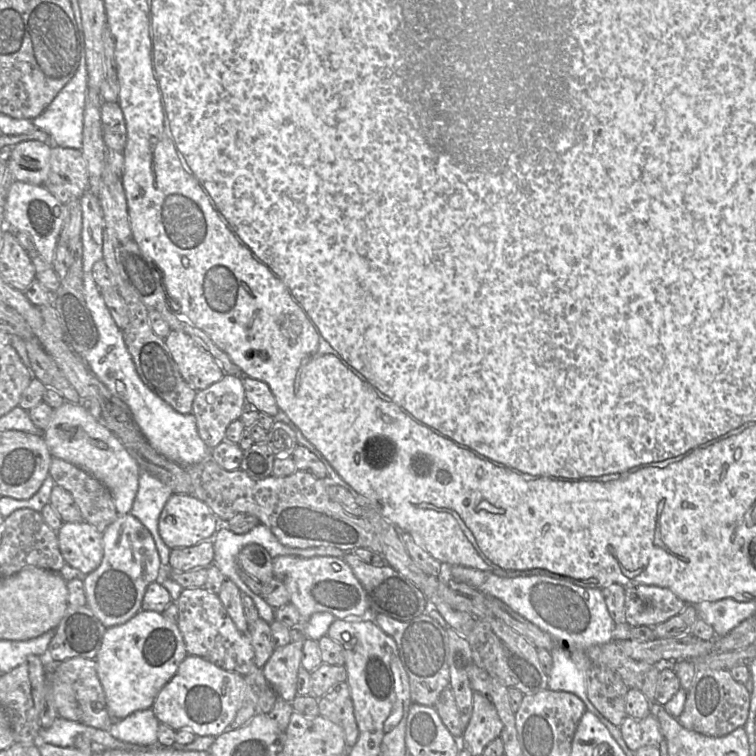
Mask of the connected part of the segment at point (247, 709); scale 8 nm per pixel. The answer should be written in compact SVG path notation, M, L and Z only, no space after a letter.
M254 668L244 676L243 701L229 728L237 729L254 716L268 714L279 696L265 678L262 668Z

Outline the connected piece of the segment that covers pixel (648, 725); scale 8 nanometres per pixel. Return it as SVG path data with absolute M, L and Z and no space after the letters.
M652 714L635 719L626 716L619 726L627 747L636 751L643 746L657 746L664 739L658 720Z

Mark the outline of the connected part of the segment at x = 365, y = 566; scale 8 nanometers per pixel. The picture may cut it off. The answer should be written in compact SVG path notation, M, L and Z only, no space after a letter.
M346 552L343 559L364 588L369 611L372 614L384 614L399 621L408 621L426 614L430 609L430 603L425 594L410 579L388 564L370 565L353 552Z

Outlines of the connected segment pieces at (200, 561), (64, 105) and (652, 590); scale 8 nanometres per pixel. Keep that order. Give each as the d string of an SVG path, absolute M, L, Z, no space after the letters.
M205 540L194 546L171 549L169 567L178 572L209 567L214 560L214 545Z
M84 47L84 55L81 57L80 65L71 78L71 80L62 88L62 90L57 94L51 104L46 108L46 110L38 117L32 120L34 126L42 131L45 131L51 140L52 145L56 145L63 148L80 149L82 148L83 142L83 125L84 125L84 110L88 91L88 73L86 64L86 52Z
M644 584L625 588L625 619L631 627L655 627L679 614L687 605L668 588Z

